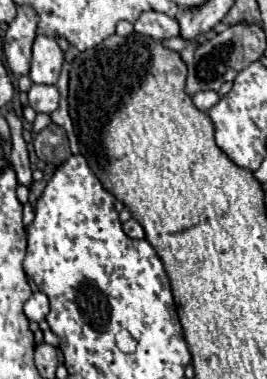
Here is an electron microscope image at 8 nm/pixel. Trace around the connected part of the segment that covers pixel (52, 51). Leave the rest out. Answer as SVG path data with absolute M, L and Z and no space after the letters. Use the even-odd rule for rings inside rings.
M39 34L33 44L29 77L35 84L57 84L63 66L63 52L55 38Z

